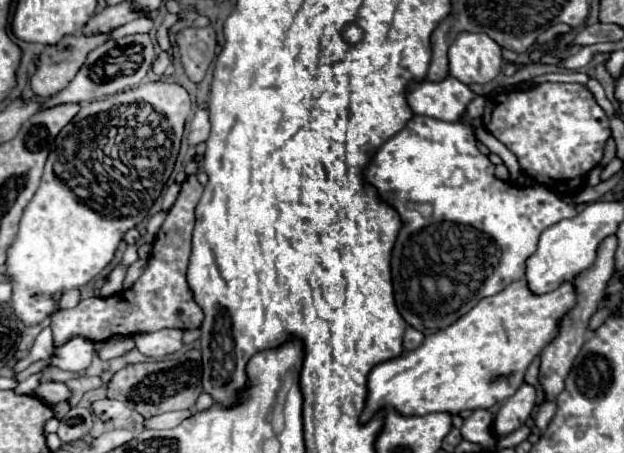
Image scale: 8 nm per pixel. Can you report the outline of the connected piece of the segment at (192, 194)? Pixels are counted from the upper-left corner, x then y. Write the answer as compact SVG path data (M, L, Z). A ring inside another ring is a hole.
M196 175L188 177L182 187L176 203L168 211L156 241L152 245L152 253L148 257L146 269L132 285L132 289L124 289L110 297L88 297L82 299L74 309L58 311L50 317L50 329L54 337L54 347L66 345L74 337L82 337L88 341L108 341L116 335L140 335L152 333L166 327L176 329L198 329L204 313L194 303L194 295L186 281L186 269L190 259L190 239L194 229L194 209L202 195L204 187L198 183Z

